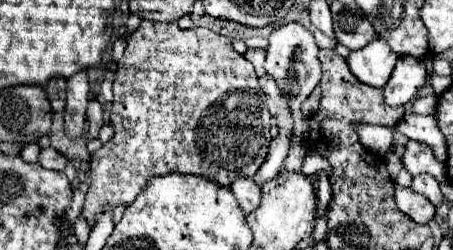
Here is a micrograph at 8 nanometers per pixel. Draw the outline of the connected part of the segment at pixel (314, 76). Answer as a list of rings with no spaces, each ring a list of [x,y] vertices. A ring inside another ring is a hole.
[[[290,22],[274,28],[268,36],[268,48],[266,48],[266,72],[276,80],[280,92],[288,98],[292,112],[300,114],[300,104],[310,96],[310,92],[320,84],[322,78],[322,64],[318,60],[318,44],[314,40],[314,34],[300,22]]]

